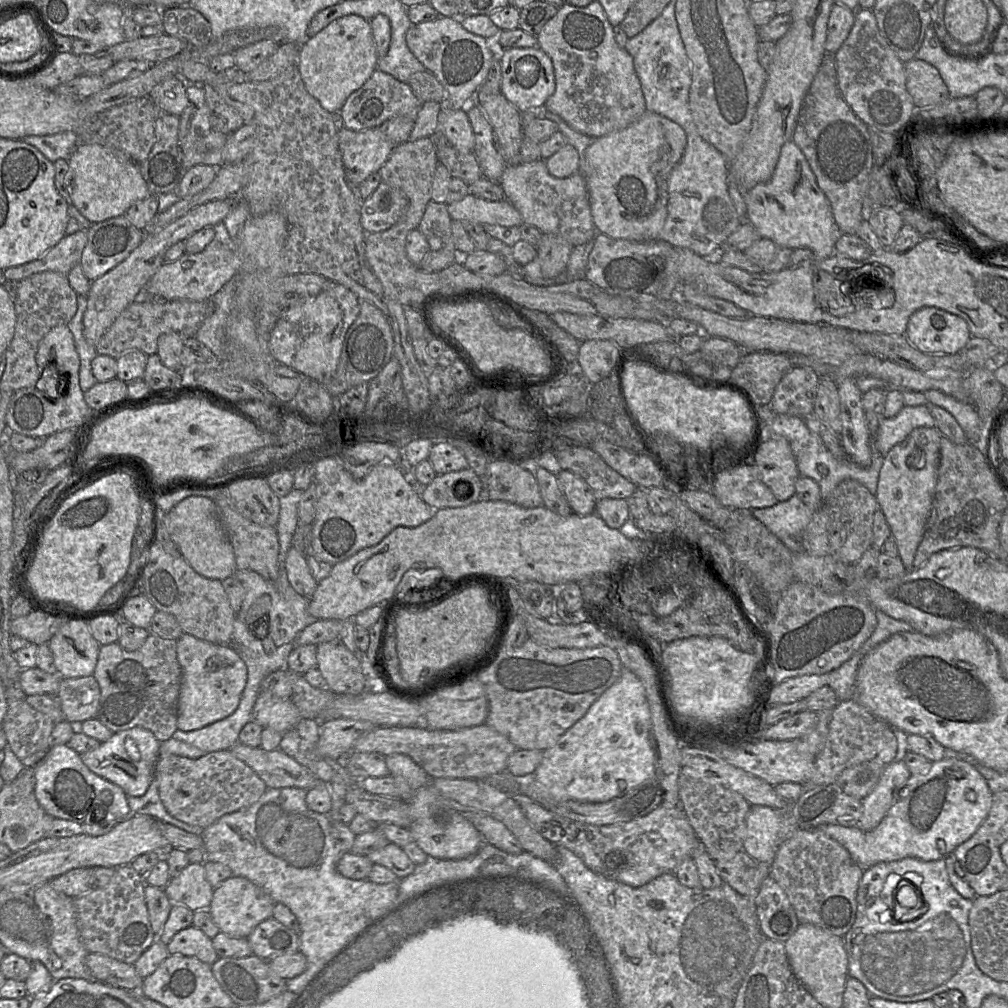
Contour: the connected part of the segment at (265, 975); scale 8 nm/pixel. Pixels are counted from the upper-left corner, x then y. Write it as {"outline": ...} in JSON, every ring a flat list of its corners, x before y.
{"outline":[[253,954,243,958,220,957,211,969,221,988,236,1005,261,1004,287,991,286,980,272,971,267,960]]}

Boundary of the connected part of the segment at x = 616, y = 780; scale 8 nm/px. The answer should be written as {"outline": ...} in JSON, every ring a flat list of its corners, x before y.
{"outline":[[623,668,620,678,600,695,586,714,570,727,553,747,543,751,542,762,532,777,560,801,600,803,623,796,644,781,655,777,654,752,650,743,650,718,642,682,633,672]]}

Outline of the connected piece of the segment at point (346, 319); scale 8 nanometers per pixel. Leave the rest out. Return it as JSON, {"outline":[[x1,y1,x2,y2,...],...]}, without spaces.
{"outline":[[328,282,318,295,283,310,270,335,270,353,277,362,322,383,335,372,346,332,359,311,356,294,341,284]]}

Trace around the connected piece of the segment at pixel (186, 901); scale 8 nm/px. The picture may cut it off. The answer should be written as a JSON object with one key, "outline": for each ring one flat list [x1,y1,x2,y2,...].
{"outline":[[189,863,163,890,172,904,185,905,194,912,209,908,213,889,205,877,204,863]]}

